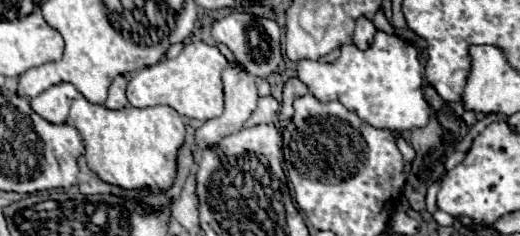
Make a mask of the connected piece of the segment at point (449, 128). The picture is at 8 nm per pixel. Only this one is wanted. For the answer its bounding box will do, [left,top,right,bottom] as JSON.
[403,85,467,211]

